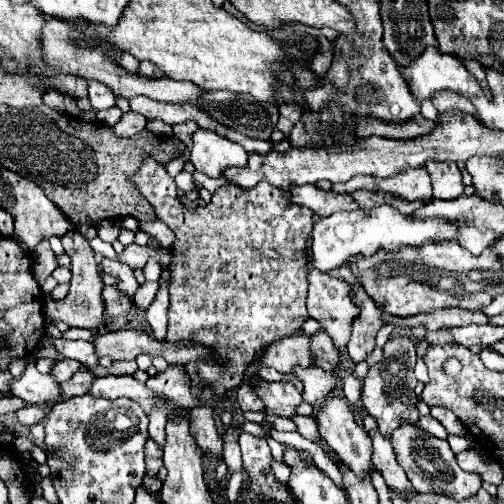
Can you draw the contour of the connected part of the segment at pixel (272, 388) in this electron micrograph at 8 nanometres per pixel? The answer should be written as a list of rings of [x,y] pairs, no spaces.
[[[288,381],[266,382],[255,387],[255,393],[264,401],[266,413],[292,417],[296,415],[296,407],[302,403],[302,395],[298,389]]]

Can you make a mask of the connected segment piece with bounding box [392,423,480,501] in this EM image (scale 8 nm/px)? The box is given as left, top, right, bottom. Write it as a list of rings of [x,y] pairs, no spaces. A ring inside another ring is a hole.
[[[402,423],[400,429],[396,429],[392,433],[392,447],[396,451],[396,459],[398,459],[400,467],[406,471],[406,475],[410,477],[410,481],[414,483],[414,487],[418,491],[422,489],[424,493],[446,495],[456,501],[468,499],[478,493],[480,477],[476,473],[468,473],[468,471],[460,469],[454,453],[450,453],[450,445],[442,445],[442,439],[432,437],[418,425]]]

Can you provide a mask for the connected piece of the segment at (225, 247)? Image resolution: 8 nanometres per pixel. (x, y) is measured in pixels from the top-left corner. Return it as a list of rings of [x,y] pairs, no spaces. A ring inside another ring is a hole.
[[[146,157],[142,161],[142,165],[138,167],[138,171],[130,177],[130,181],[138,187],[138,191],[150,201],[150,205],[154,207],[156,211],[156,217],[160,221],[164,221],[176,235],[176,241],[174,241],[174,247],[172,247],[172,255],[174,255],[174,261],[170,263],[170,269],[172,269],[172,283],[170,283],[170,309],[168,309],[168,341],[180,341],[180,339],[190,339],[190,341],[198,341],[198,343],[204,343],[204,345],[210,345],[212,349],[216,349],[216,357],[226,361],[224,365],[216,363],[216,361],[198,361],[198,363],[188,363],[186,365],[186,371],[188,375],[192,377],[194,383],[208,383],[214,387],[216,393],[224,393],[226,389],[234,389],[242,383],[244,379],[244,371],[246,367],[256,361],[256,357],[274,341],[278,339],[284,339],[288,335],[294,335],[300,331],[302,323],[308,319],[308,311],[306,311],[306,291],[308,291],[308,273],[306,273],[306,263],[308,263],[308,239],[310,239],[310,231],[312,231],[312,225],[314,225],[314,211],[310,211],[308,207],[298,207],[298,205],[292,205],[288,201],[288,193],[282,193],[282,189],[276,189],[268,183],[260,183],[252,189],[242,189],[242,187],[236,187],[236,185],[222,185],[220,189],[214,191],[210,203],[206,205],[200,205],[196,209],[188,209],[186,205],[182,205],[180,199],[176,199],[176,183],[174,183],[174,177],[170,177],[166,173],[166,167],[162,163],[158,163],[154,157]]]

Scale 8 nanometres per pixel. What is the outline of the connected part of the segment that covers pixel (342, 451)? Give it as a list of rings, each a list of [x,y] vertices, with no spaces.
[[[340,397],[326,399],[320,413],[316,413],[316,421],[318,421],[322,439],[338,453],[342,463],[348,465],[356,473],[356,477],[360,477],[360,479],[370,477],[376,471],[372,465],[372,437],[368,431],[362,429],[362,425],[358,425],[354,421],[354,413],[350,411],[346,399],[340,399]]]

